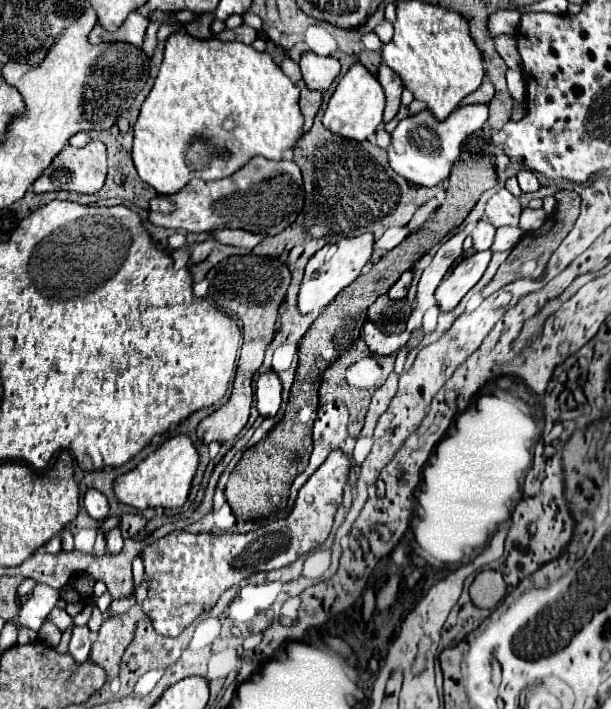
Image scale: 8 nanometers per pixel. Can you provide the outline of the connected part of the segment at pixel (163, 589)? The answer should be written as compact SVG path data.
M333 450L315 474L299 488L291 514L247 534L193 534L175 530L143 548L141 558L149 576L147 598L141 602L155 632L179 636L201 612L211 610L219 596L255 572L277 570L319 548L333 526L337 506L343 502L343 488L349 480L353 458Z

